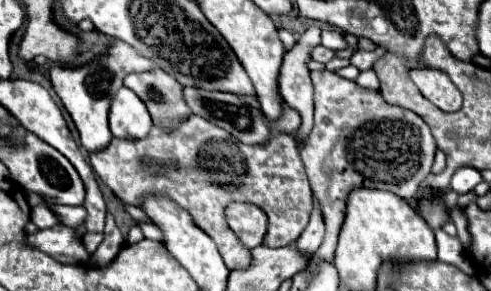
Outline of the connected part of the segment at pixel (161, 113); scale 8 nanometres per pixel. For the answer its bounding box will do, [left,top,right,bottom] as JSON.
[123,69,191,129]

